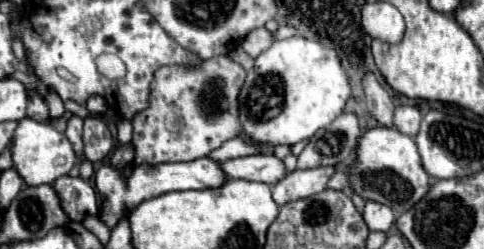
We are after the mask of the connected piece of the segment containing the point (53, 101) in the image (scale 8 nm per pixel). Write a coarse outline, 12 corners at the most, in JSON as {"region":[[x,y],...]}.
{"region":[[47,94],[51,120],[65,114],[63,100],[57,94]]}

